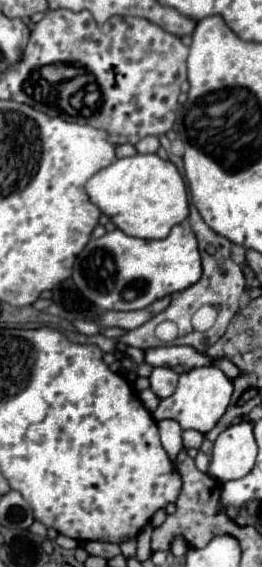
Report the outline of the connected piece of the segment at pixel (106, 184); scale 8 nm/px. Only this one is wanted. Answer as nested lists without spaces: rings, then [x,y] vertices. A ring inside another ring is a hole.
[[[135,154],[117,160],[87,182],[87,194],[119,230],[137,238],[169,236],[171,228],[189,216],[189,198],[183,176],[171,160],[163,160],[157,154]]]

